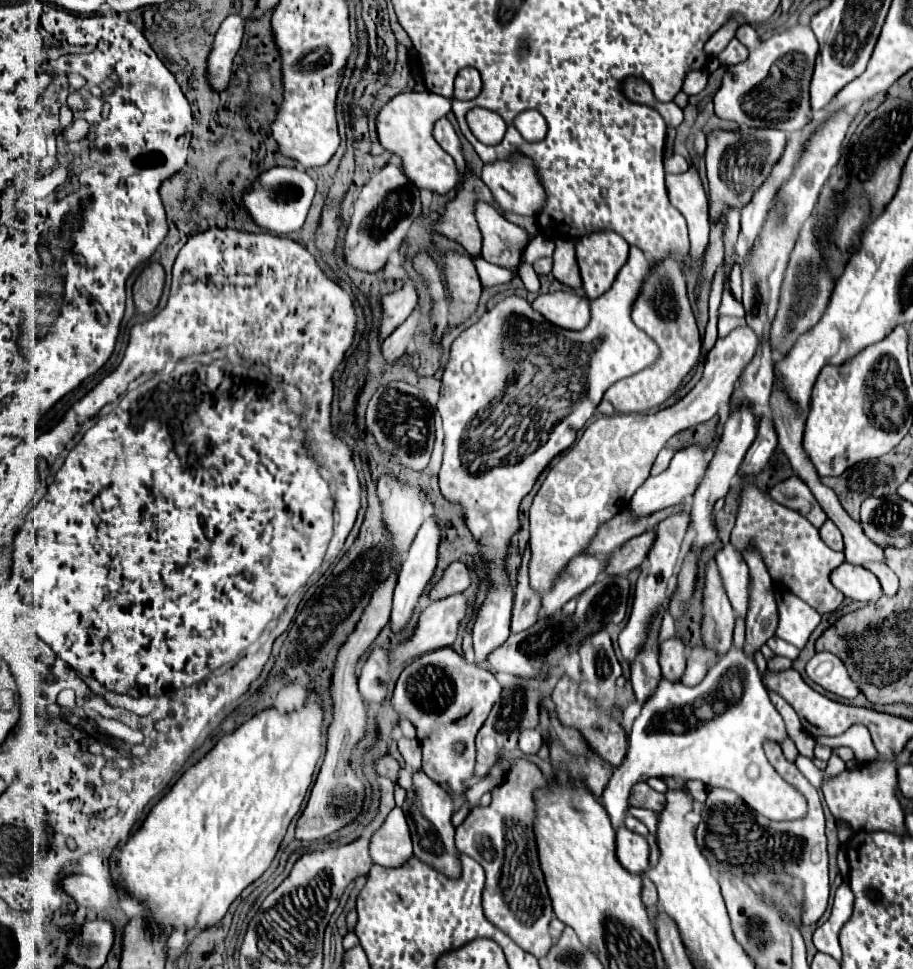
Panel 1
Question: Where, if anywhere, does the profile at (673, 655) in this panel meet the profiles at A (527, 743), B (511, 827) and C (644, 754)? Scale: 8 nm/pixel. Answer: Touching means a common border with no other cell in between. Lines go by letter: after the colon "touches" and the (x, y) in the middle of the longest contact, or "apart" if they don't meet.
A: apart
B: apart
C: touches (670, 680)

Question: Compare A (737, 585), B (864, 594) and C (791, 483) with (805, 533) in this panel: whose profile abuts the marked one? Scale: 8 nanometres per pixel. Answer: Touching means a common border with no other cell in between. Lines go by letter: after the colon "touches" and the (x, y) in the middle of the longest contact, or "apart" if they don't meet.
A: touches (734, 547)
B: touches (831, 581)
C: touches (795, 512)

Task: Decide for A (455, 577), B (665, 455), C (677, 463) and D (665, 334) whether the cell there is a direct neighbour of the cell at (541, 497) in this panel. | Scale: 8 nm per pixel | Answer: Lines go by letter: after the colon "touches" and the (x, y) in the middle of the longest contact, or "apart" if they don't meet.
A: apart
B: touches (657, 454)
C: touches (636, 490)
D: touches (635, 412)

